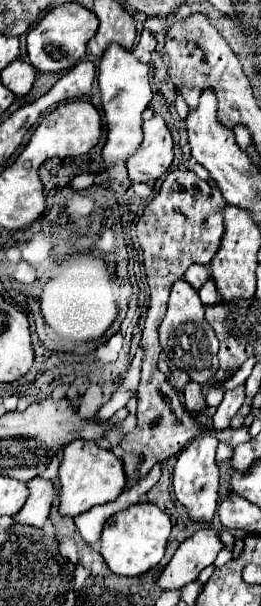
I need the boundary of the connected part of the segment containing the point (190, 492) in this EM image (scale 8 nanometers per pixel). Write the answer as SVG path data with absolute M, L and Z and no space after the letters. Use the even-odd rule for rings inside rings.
M203 435L187 445L185 451L179 453L177 463L173 467L173 493L177 501L187 509L187 515L193 523L211 521L217 511L217 489L219 489L219 467L215 463L217 439L213 435Z

